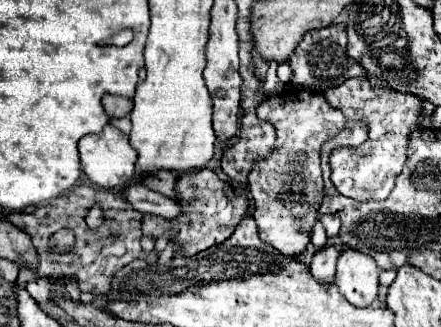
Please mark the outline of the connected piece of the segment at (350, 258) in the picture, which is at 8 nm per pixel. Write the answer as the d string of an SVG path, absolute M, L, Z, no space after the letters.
M346 249L338 257L334 283L354 307L370 307L378 295L378 275L378 265L370 255Z

